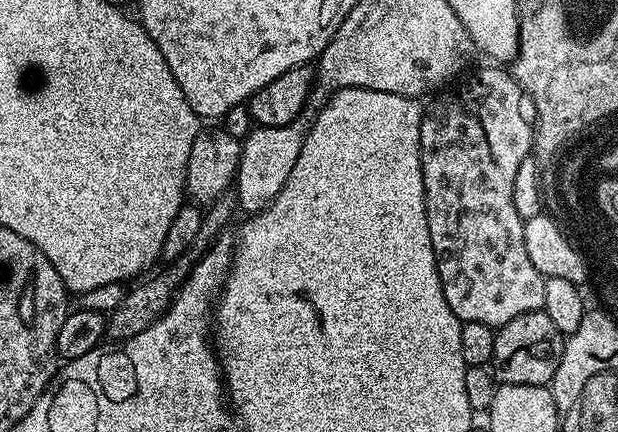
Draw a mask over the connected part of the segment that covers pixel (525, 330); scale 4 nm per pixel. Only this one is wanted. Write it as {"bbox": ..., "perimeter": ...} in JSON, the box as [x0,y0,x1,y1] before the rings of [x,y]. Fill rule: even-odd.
{"bbox":[491,309,565,387],"perimeter":[[[543,309],[514,317],[514,321],[496,331],[491,366],[494,368],[497,384],[513,383],[539,387],[551,384],[558,369],[558,361],[562,361],[565,338],[558,325],[550,321]]]}

